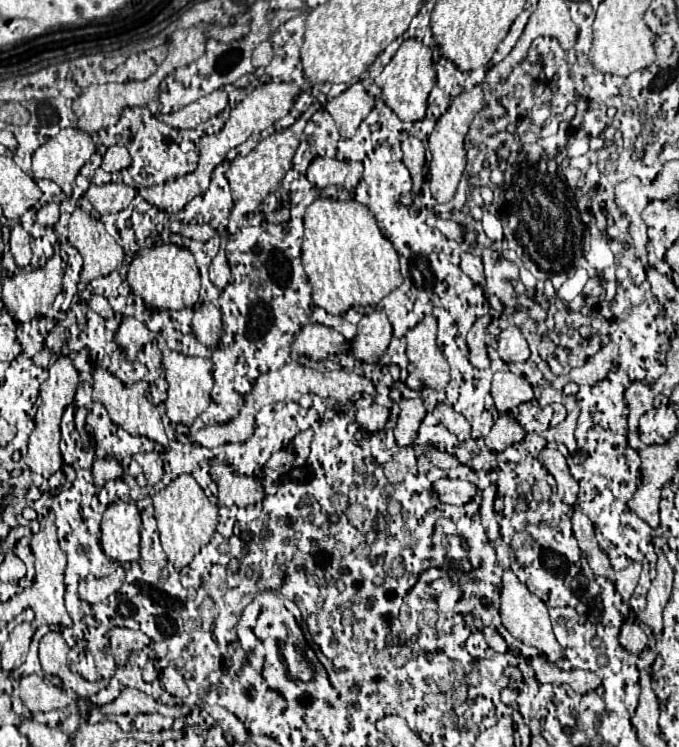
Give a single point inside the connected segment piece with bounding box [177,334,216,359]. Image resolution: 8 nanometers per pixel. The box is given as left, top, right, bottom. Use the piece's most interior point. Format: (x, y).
(188, 345)

